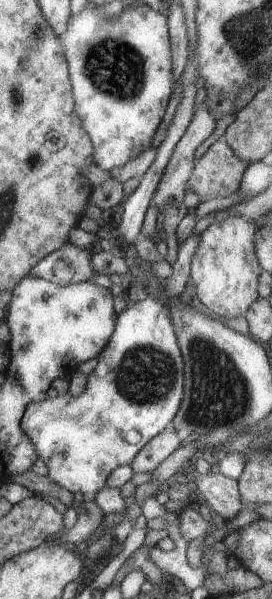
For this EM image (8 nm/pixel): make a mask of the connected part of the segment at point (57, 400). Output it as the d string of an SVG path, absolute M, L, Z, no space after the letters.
M193 234L179 246L177 260L171 266L173 275L165 280L161 290L165 294L148 294L145 300L129 304L127 309L117 314L113 334L101 350L95 370L87 376L83 392L79 396L67 393L31 402L23 414L22 430L31 440L37 458L45 462L47 478L71 494L82 493L85 502L95 500L95 494L107 486L107 478L117 466L132 465L141 448L151 438L165 431L183 402L184 359L173 329L169 304L186 288L191 260L195 256L195 248L199 246L199 236L201 234Z

